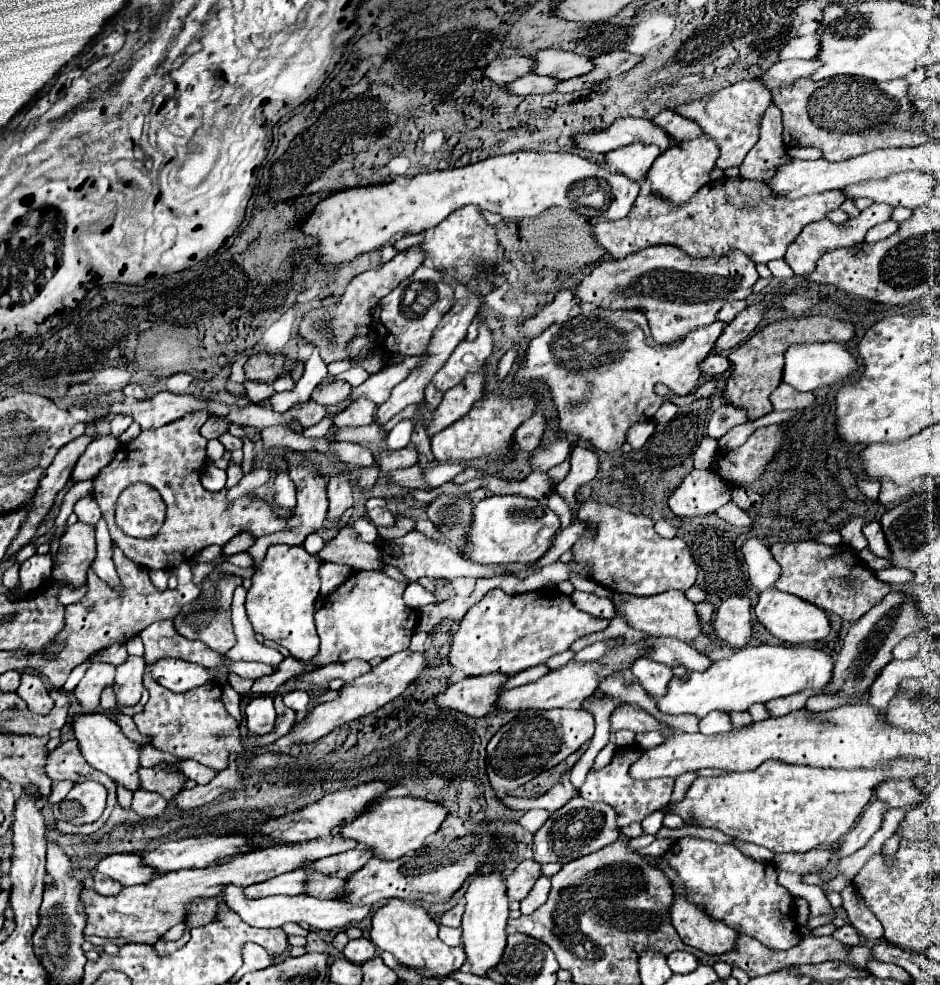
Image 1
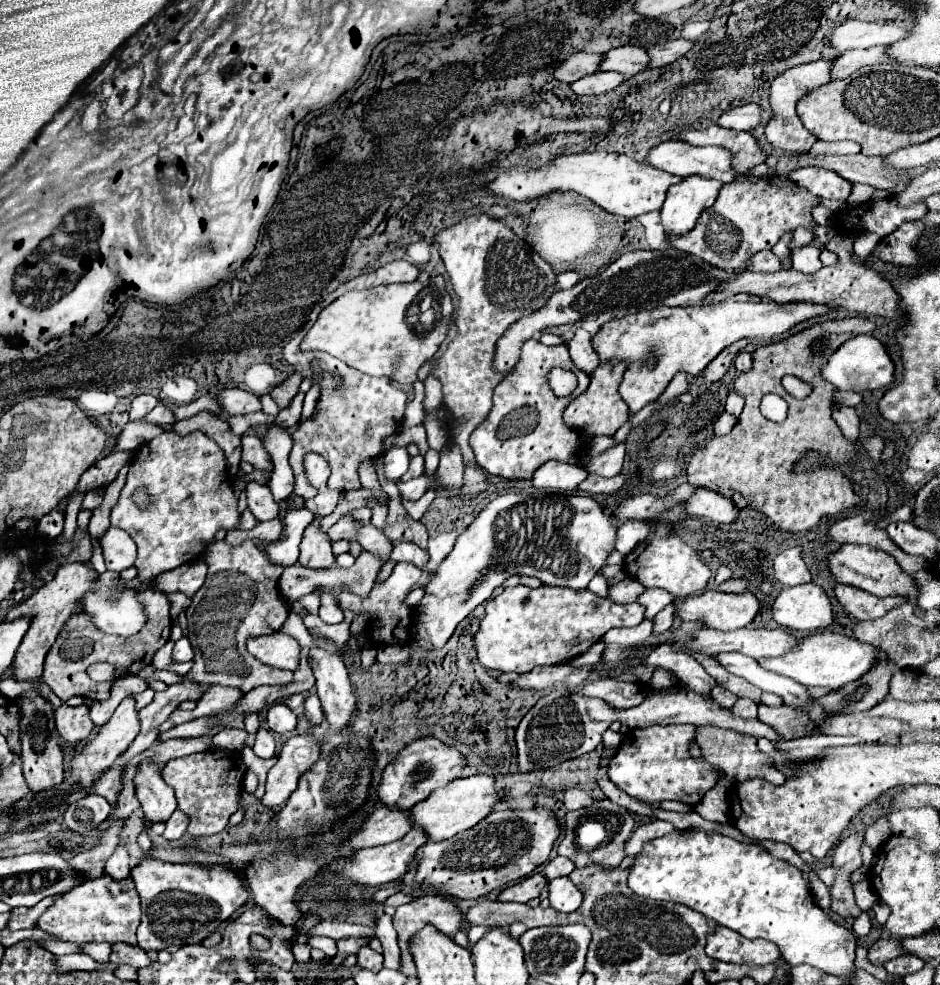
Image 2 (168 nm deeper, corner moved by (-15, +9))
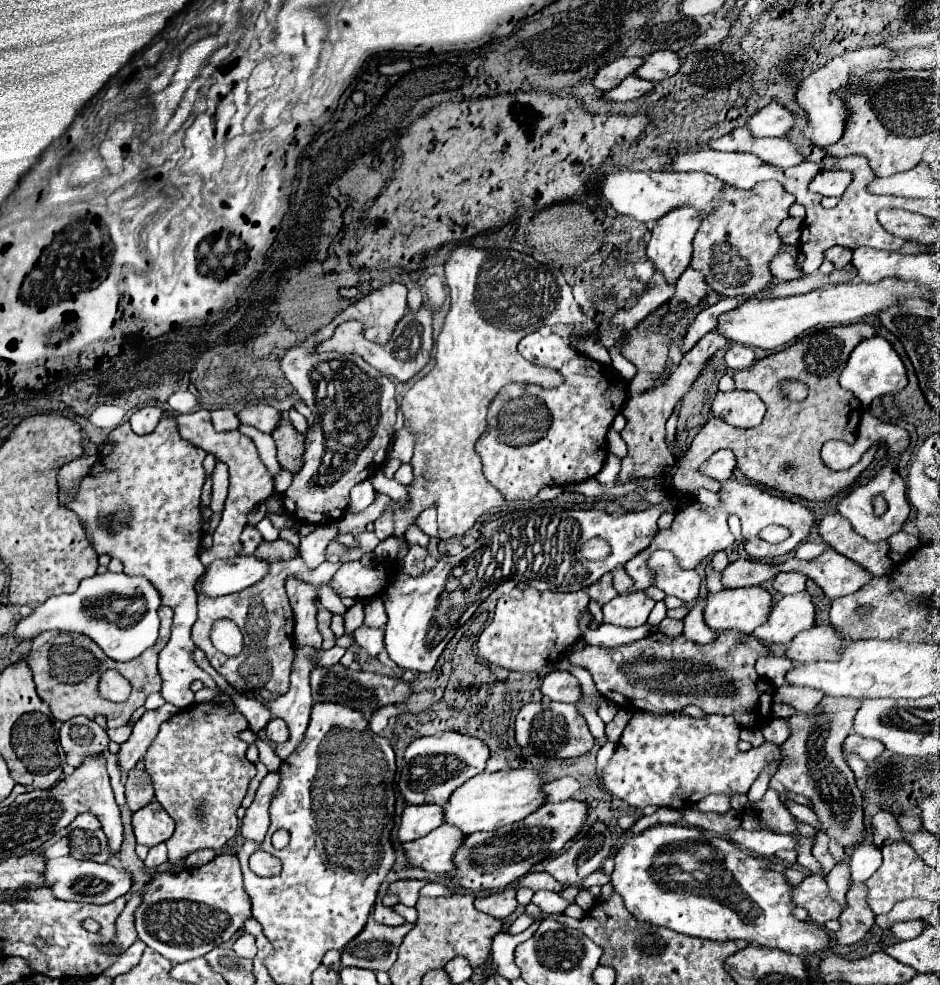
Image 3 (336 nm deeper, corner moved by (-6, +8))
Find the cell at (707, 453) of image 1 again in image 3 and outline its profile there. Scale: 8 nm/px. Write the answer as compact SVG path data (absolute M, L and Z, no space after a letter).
M717 392L713 400L713 416L723 418L723 422L737 428L759 426L765 414L765 404L755 392Z

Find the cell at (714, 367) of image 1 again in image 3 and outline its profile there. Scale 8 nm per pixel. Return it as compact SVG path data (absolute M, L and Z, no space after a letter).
M733 344L727 348L725 352L725 364L727 368L731 370L743 370L743 368L749 368L755 360L755 354L751 348L747 346L741 346L741 344Z

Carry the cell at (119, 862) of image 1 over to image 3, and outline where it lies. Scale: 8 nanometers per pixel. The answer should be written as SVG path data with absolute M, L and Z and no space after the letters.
M219 854L201 868L185 868L177 874L157 872L141 894L141 904L135 910L135 928L139 940L177 964L199 958L215 942L231 938L249 914L251 900L243 890L239 858Z

